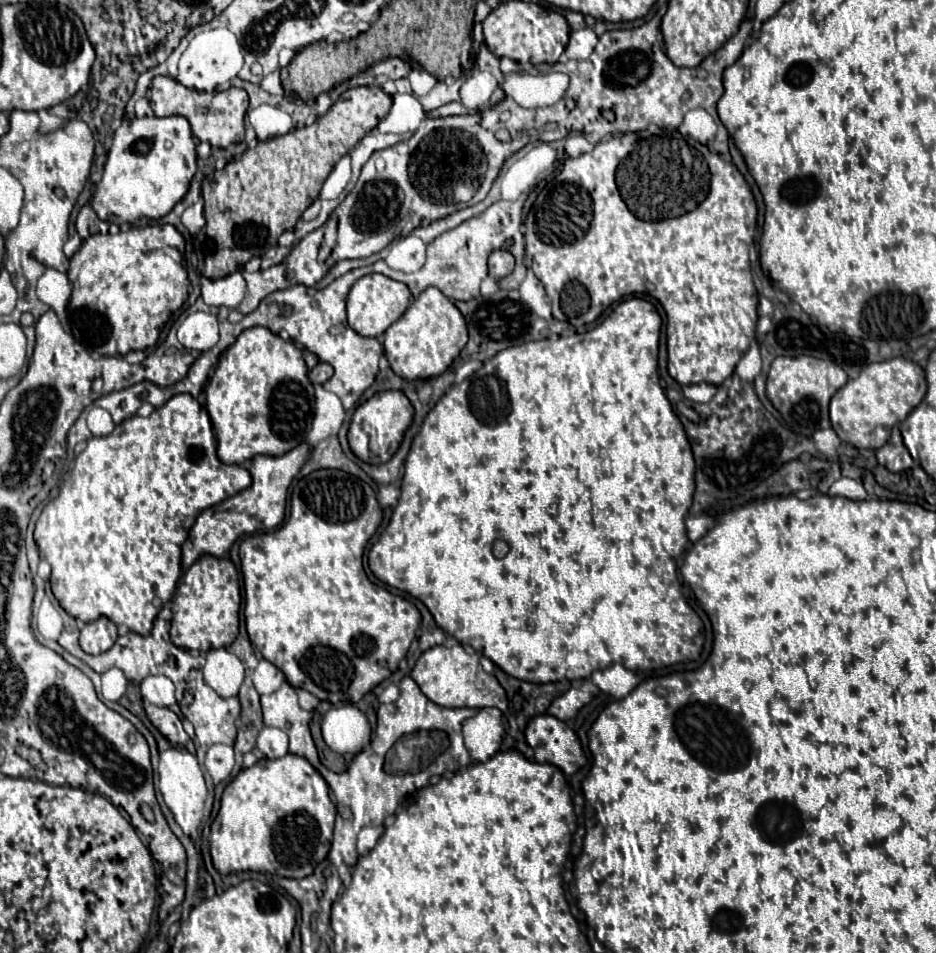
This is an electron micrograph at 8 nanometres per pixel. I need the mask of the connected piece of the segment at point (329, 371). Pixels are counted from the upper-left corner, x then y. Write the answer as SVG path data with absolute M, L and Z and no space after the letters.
M317 363L309 373L313 383L325 383L327 379L331 379L331 375L333 375L333 367L329 363Z

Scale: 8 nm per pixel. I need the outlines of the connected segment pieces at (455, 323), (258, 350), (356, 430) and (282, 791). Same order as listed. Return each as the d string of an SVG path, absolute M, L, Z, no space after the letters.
M427 287L417 299L411 301L401 319L385 331L383 341L391 369L407 381L439 377L453 363L465 343L467 325L461 311L435 287Z
M251 327L237 337L221 355L205 393L219 443L217 455L223 463L243 465L255 455L285 455L299 447L311 431L315 389L307 377L303 351L267 327Z
M383 391L357 407L349 427L351 451L365 463L387 463L399 449L405 431L413 421L413 405L403 391Z
M287 753L275 761L261 759L253 767L243 769L223 791L221 809L216 816L219 831L209 836L213 865L221 875L239 871L267 871L293 879L307 877L329 853L335 815L337 809L329 797L329 785L319 771L307 763L307 759L293 753Z

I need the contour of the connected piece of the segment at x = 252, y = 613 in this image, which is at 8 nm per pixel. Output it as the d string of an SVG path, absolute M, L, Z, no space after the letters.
M319 469L303 477L291 493L289 521L267 533L241 541L241 569L245 587L245 623L255 649L279 667L293 687L307 689L333 705L357 703L365 693L391 677L409 651L421 625L419 609L373 585L363 571L363 551L383 519L371 485L341 469Z

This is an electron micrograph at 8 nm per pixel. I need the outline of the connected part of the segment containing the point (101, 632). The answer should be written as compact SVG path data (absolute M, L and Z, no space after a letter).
M99 617L91 623L85 623L85 627L81 629L81 637L79 637L79 645L85 653L89 655L99 655L107 649L113 647L117 639L117 627L113 621L109 621L107 617Z

